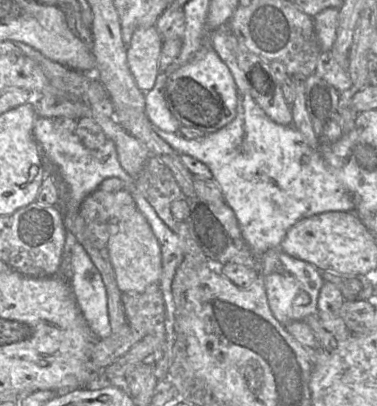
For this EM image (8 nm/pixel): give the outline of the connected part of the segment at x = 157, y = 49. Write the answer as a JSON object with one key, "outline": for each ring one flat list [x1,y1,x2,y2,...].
{"outline":[[155,26,137,28,127,45,127,62,136,85,143,92,151,90,159,75,163,39]]}

